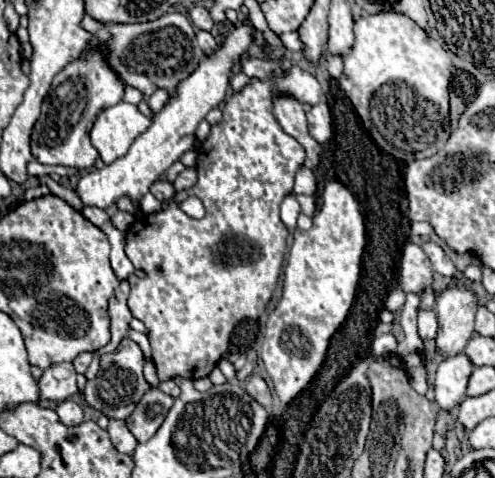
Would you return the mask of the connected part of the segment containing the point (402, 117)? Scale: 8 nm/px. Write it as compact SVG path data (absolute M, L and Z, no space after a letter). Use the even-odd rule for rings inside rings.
M377 12L361 16L355 22L355 44L349 54L343 56L345 68L339 78L339 86L355 106L365 130L371 138L391 156L403 162L433 156L449 138L449 82L451 82L451 58L441 42L437 42L427 30L417 26L409 16L399 12Z

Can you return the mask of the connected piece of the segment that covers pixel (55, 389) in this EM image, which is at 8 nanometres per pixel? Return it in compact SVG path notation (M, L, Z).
M61 362L55 366L49 366L41 380L41 400L53 400L53 402L63 402L79 392L77 388L77 372L73 368L73 362Z

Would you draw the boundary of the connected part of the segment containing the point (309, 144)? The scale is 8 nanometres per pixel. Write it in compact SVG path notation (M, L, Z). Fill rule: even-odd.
M277 98L275 100L275 116L277 122L281 124L281 128L293 136L307 152L305 158L305 166L307 168L315 168L319 164L321 158L321 144L309 134L309 126L307 126L307 116L303 106L295 100L295 98Z

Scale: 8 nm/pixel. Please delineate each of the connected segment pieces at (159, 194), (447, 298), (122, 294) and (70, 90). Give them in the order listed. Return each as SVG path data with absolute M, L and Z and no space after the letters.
M157 180L157 182L153 182L153 186L151 186L151 190L149 190L157 200L169 200L173 194L175 194L175 188L173 188L173 184L171 182L167 182L167 180Z
M465 286L445 288L437 298L437 350L445 356L463 352L475 324L477 314L477 296Z
M123 280L123 282L115 288L115 294L113 294L111 300L109 300L111 340L109 340L103 348L95 350L93 362L89 364L89 368L87 368L87 372L85 372L87 378L95 378L97 370L99 370L99 360L101 360L101 356L107 354L107 352L113 352L113 350L119 346L119 342L123 340L123 336L127 334L127 330L129 330L129 322L131 322L133 316L131 316L131 312L129 312L129 308L127 308L127 296L129 296L129 282Z
M91 50L85 56L77 58L65 66L53 80L51 90L43 102L39 120L35 122L31 134L31 152L41 164L61 164L73 166L77 170L93 168L99 158L97 148L89 140L95 118L109 106L121 102L125 84L119 76L107 66L99 50Z

